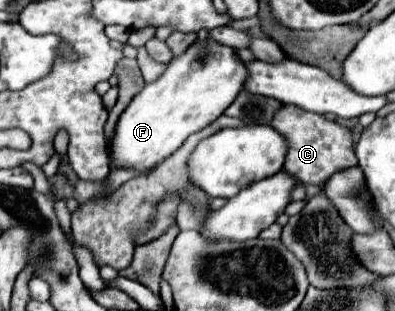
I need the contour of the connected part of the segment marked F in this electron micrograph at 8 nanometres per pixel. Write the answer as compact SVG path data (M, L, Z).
M205 40L199 44L189 46L179 58L173 58L167 64L167 70L155 80L145 84L145 88L131 100L131 104L121 114L115 134L111 136L111 142L107 144L107 156L117 168L133 168L133 170L149 170L169 158L181 144L187 140L187 136L203 130L207 124L211 124L217 116L223 114L223 110L235 100L235 96L243 88L243 78L247 78L247 70L243 70L243 62L235 56L235 50L229 46L221 46L217 42Z

